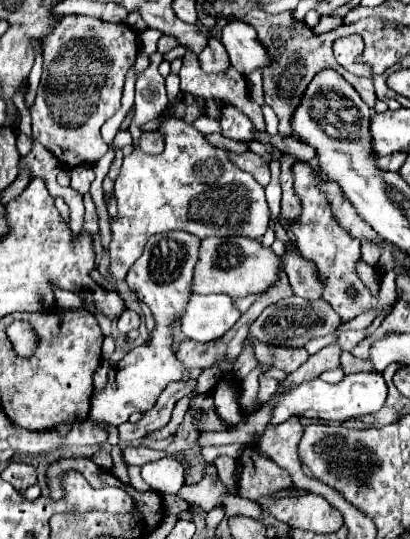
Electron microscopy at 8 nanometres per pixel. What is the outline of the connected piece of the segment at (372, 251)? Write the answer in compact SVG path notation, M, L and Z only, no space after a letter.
M363 240L361 242L361 255L362 259L364 259L368 265L374 267L376 261L378 261L378 257L380 257L380 247L370 241Z

